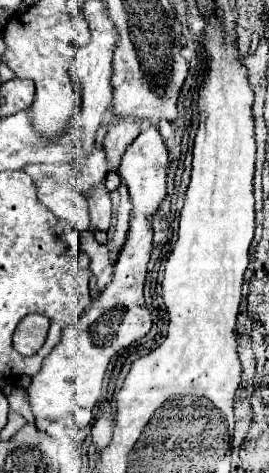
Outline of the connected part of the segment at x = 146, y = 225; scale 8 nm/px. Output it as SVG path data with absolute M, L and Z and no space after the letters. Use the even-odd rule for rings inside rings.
M148 126L144 132L140 132L140 136L124 152L118 174L122 182L128 186L132 202L128 238L114 266L112 282L98 296L94 296L90 308L82 312L82 316L74 326L66 326L62 342L50 352L50 356L42 362L40 372L32 378L28 394L36 418L46 420L72 418L78 428L92 426L94 408L102 398L102 380L110 358L124 346L130 346L132 342L144 338L150 332L152 314L144 304L144 280L152 250L152 216L166 198L168 164L170 158L166 144L154 126ZM90 364L92 364L92 376L100 378L90 378Z

